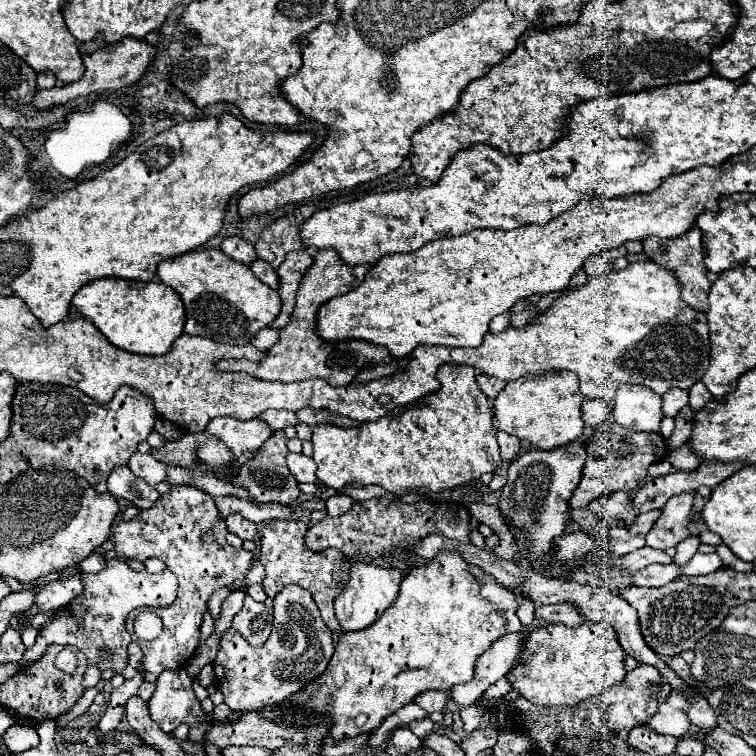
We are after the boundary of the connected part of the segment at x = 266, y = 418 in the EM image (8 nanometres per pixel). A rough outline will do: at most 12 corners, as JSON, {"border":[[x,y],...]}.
{"border":[[266,410],[258,420],[284,430],[296,426],[296,414],[290,410]]}

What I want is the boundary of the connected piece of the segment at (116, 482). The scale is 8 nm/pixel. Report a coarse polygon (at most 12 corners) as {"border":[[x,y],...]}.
{"border":[[128,466],[108,478],[108,492],[142,510],[158,500]]}

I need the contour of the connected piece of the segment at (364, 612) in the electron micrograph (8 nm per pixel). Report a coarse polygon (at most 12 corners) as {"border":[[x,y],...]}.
{"border":[[352,562],[334,600],[342,632],[372,626],[396,602],[402,574]]}

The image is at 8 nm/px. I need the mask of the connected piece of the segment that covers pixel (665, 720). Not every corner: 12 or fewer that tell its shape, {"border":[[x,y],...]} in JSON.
{"border":[[672,692],[648,720],[658,734],[682,738],[690,724],[684,696]]}

